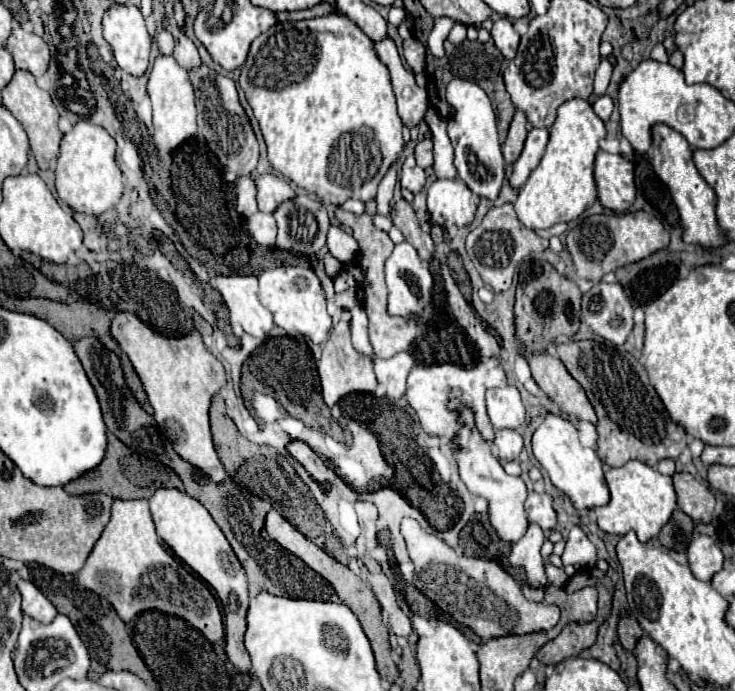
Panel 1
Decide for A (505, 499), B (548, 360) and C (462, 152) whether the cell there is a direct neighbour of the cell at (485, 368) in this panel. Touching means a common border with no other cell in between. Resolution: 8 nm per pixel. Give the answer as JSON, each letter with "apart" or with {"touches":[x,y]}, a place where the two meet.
{"A":{"touches":[460,421]},"B":"apart","C":"apart"}

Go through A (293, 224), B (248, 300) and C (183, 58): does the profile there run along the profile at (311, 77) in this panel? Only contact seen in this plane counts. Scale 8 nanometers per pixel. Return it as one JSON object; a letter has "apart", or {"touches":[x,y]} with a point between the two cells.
{"A":{"touches":[316,198]},"B":"apart","C":"apart"}

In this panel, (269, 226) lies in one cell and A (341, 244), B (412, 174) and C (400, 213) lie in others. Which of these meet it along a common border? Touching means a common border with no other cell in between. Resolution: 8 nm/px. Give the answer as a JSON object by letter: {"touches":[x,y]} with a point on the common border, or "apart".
{"A":"apart","B":"apart","C":"apart"}

